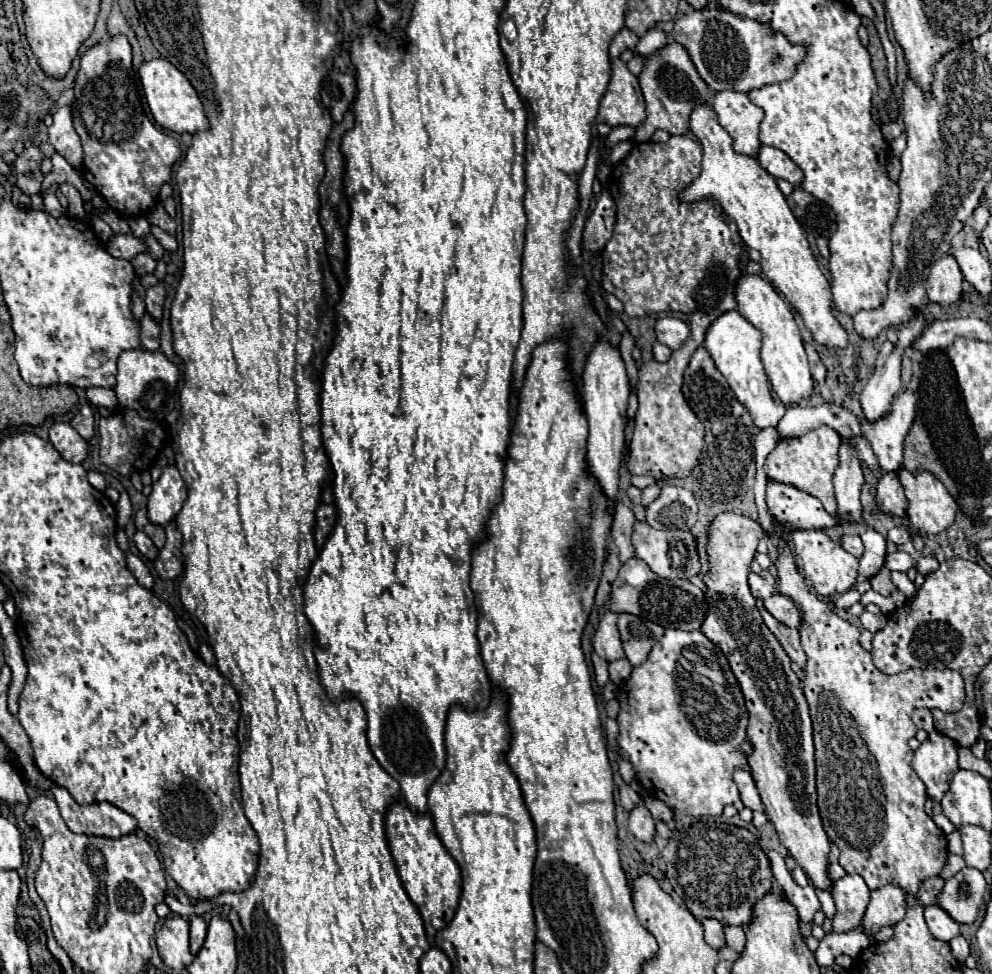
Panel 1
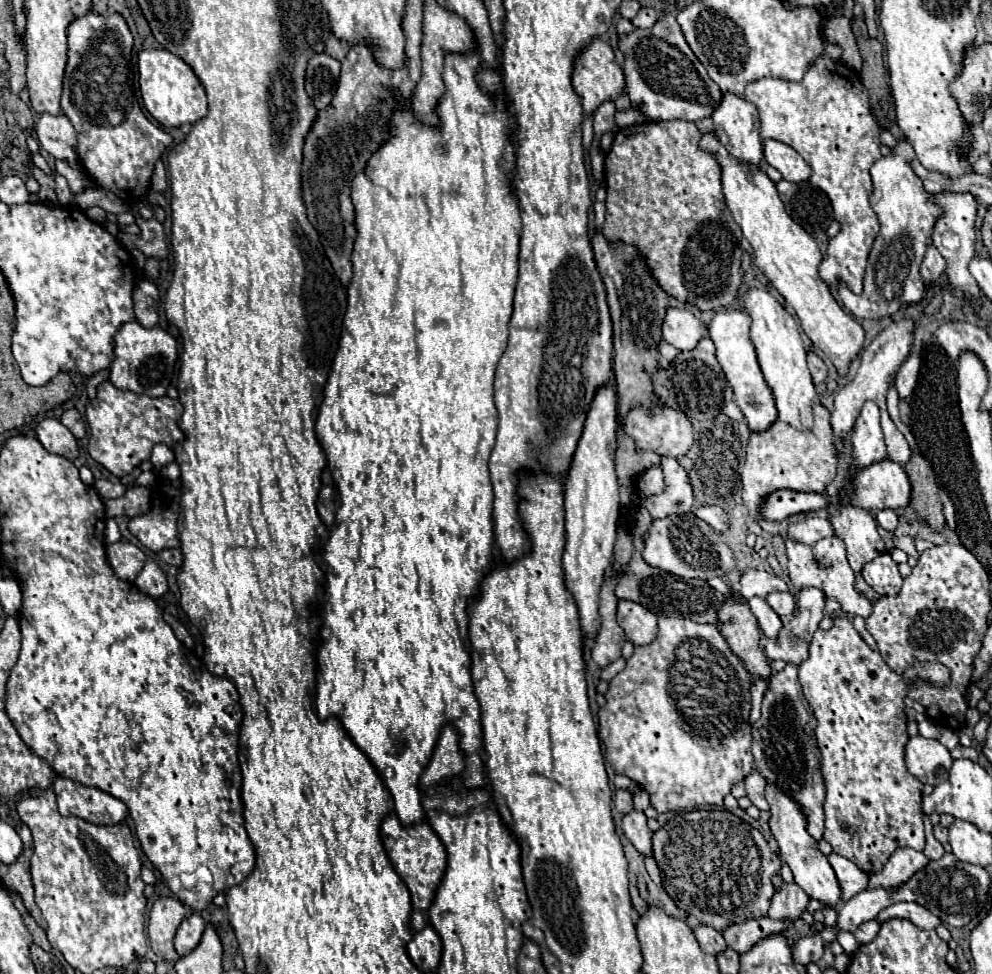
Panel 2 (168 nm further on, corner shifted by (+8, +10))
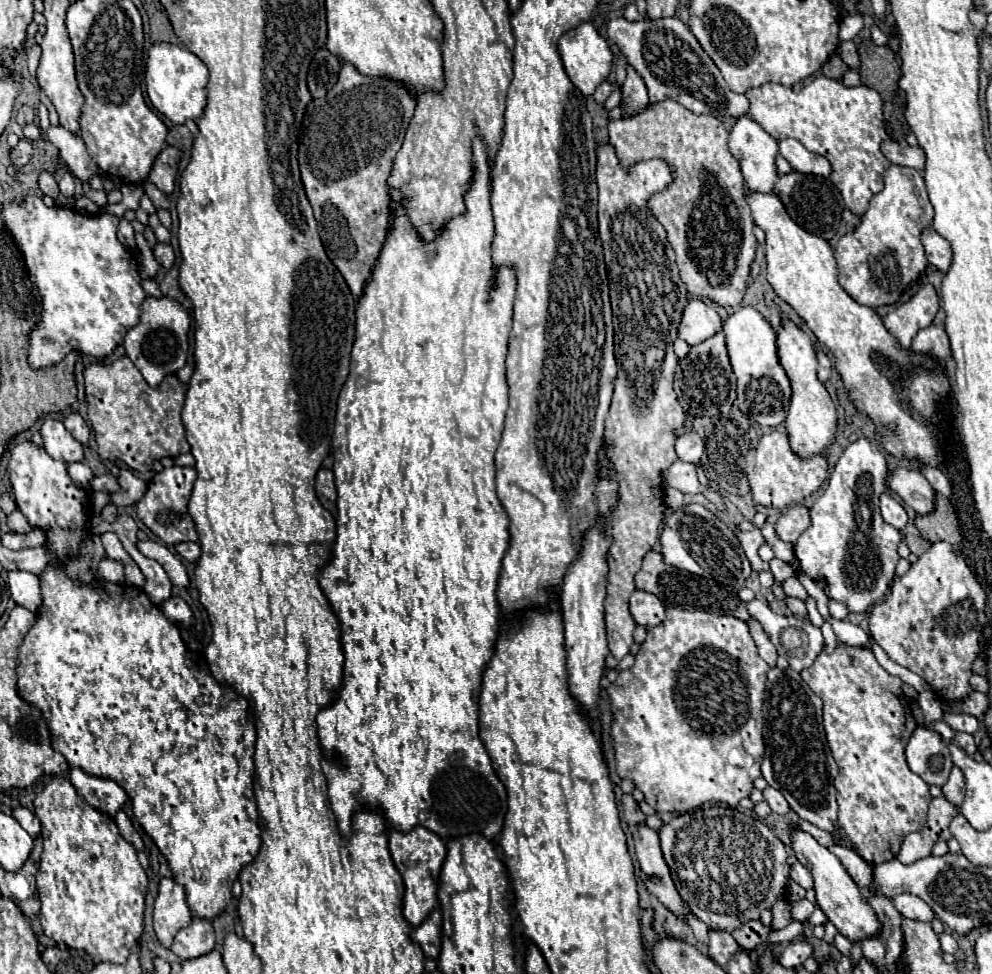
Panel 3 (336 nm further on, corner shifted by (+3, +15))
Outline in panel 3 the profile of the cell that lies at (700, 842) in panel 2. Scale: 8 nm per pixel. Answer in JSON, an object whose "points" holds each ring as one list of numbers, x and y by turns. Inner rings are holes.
{"points":[[710,806,688,814,674,816,668,824,660,828,660,844,664,860,670,868,672,880,678,894,688,904,692,914,696,914,708,928,734,932,740,924,748,920,758,920,760,912,772,908,772,904,786,896,786,880,790,878,790,866,786,864,786,846,772,834,772,830,756,818,740,814,732,808]]}

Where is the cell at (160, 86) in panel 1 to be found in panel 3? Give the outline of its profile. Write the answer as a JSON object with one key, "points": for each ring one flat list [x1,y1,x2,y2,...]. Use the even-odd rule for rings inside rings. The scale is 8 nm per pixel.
{"points":[[160,42,150,48,146,64,146,92,152,106,170,122,184,124,186,120,196,120,202,116,206,108,206,84,208,68,184,46]]}

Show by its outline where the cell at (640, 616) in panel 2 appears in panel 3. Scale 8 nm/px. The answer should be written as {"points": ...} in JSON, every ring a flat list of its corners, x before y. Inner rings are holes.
{"points":[[636,590,630,596,630,614,634,622,644,628,654,628,662,624,666,618,662,602,654,594,644,592,644,590]]}

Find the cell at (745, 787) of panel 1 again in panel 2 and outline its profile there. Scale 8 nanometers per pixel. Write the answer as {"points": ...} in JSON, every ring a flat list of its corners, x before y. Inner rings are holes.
{"points":[[755,771,749,777,745,777,745,789,747,789,747,797,751,799,751,803,761,809,761,811,769,811,769,803,765,799,765,779]]}

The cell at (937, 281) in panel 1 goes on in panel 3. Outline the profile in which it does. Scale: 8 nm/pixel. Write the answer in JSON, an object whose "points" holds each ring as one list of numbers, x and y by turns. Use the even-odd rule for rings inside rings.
{"points":[[924,230,922,232,922,246,926,250,926,258,932,266,936,266,940,272,948,272,950,262,952,262,952,248,950,244,936,234,934,230]]}

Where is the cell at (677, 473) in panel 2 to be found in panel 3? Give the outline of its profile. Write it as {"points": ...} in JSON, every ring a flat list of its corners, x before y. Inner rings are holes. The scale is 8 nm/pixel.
{"points":[[688,432,676,440,676,456,682,462,700,462,704,454,704,442,698,434]]}

